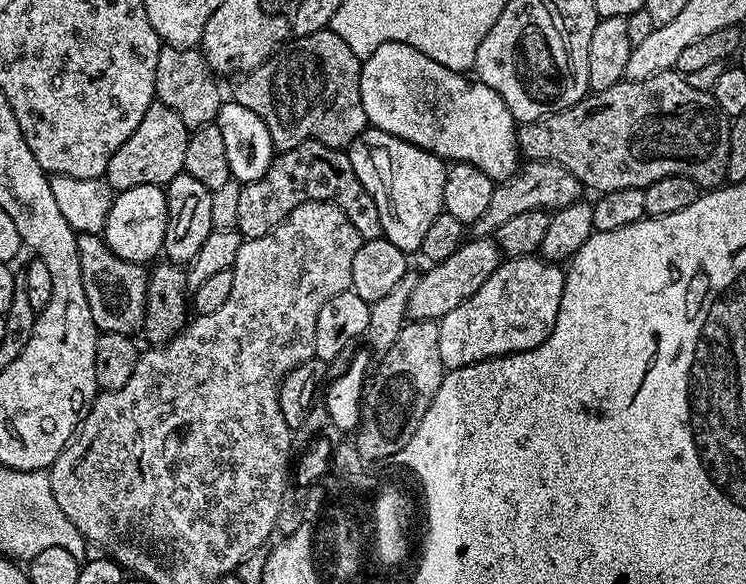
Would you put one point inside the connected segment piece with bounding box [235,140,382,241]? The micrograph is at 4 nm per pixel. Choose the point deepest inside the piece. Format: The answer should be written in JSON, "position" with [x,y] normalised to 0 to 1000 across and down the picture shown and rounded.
{"position":[418,293]}

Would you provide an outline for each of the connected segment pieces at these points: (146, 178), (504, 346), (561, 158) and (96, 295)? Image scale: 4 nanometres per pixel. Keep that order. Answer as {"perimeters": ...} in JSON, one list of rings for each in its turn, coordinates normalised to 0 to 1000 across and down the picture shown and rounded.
{"perimeters":[[[[205,175],[196,188],[190,209],[185,209],[185,223],[158,250],[153,271],[147,271],[142,307],[145,315],[157,329],[168,329],[180,318],[201,318],[213,315],[224,318],[233,303],[247,295],[249,277],[249,250],[255,223],[228,188],[228,182]]],[[[681,442],[670,452],[662,469],[657,469],[657,476],[651,476],[651,483],[646,483],[646,490],[641,490],[641,497],[635,497],[635,503],[630,503],[630,510],[625,510],[625,517],[619,517],[614,524],[609,524],[609,531],[603,531],[603,538],[598,538],[590,546],[590,570],[587,572],[587,599],[592,606],[592,620],[597,632],[623,630],[631,623],[639,623],[647,616],[660,616],[664,610],[688,610],[692,603],[709,603],[713,596],[732,580],[743,565],[743,551],[748,545],[748,524],[753,517],[753,497],[756,495],[757,467],[751,466],[744,450],[731,449],[724,442]]],[[[905,120],[883,123],[879,130],[873,130],[865,137],[843,137],[818,147],[806,158],[794,158],[783,166],[769,182],[764,182],[752,192],[744,192],[732,205],[718,205],[713,212],[701,214],[694,226],[694,245],[704,269],[710,267],[716,274],[729,274],[728,277],[740,276],[751,283],[752,288],[760,289],[777,307],[784,324],[795,330],[808,332],[822,329],[823,325],[839,325],[840,322],[861,322],[867,325],[873,315],[882,312],[882,305],[894,301],[918,301],[938,317],[944,325],[958,325],[972,313],[976,307],[973,281],[979,271],[979,200],[962,182],[962,175],[954,164],[953,156],[930,152],[925,142],[918,137],[913,125]]],[[[106,399],[102,414],[115,517],[121,517],[130,563],[181,577],[192,563],[201,533],[201,473],[193,467],[194,454],[155,438],[138,409],[125,399]]]]}

